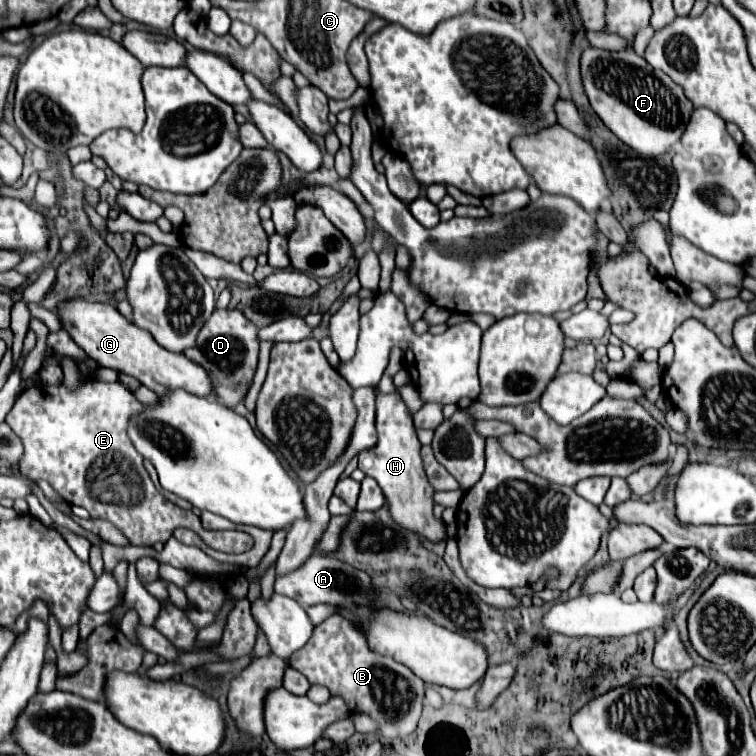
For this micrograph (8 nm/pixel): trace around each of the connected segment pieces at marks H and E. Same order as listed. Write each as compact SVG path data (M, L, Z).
M376 393L376 429L378 443L372 449L358 453L358 469L368 477L374 477L386 497L388 513L396 525L408 529L424 539L438 543L448 539L446 523L434 517L434 489L428 485L422 457L420 457L420 441L416 437L416 429L412 425L412 415L408 413L400 395L382 395Z
M86 377L74 393L64 385L24 389L6 415L6 423L24 443L20 473L32 481L48 481L68 503L84 507L92 519L110 521L130 545L166 543L176 527L206 535L200 517L166 501L156 491L140 453L130 445L126 427L140 409L142 403L118 381L98 383Z

